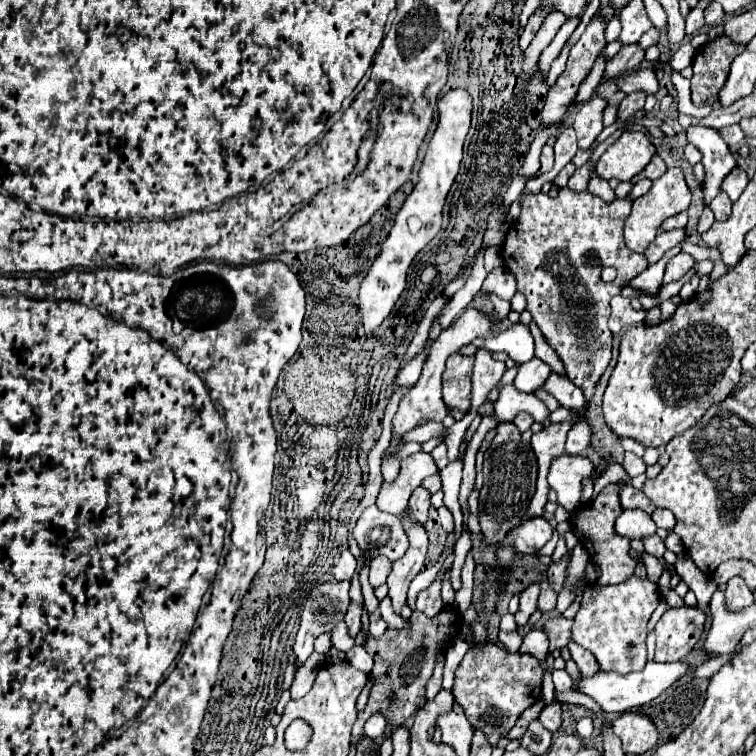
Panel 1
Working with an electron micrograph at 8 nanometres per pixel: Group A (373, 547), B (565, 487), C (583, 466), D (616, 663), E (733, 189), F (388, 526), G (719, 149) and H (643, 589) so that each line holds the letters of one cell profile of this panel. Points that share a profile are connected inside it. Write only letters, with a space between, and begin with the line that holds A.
A F
B C
D H
E
G

